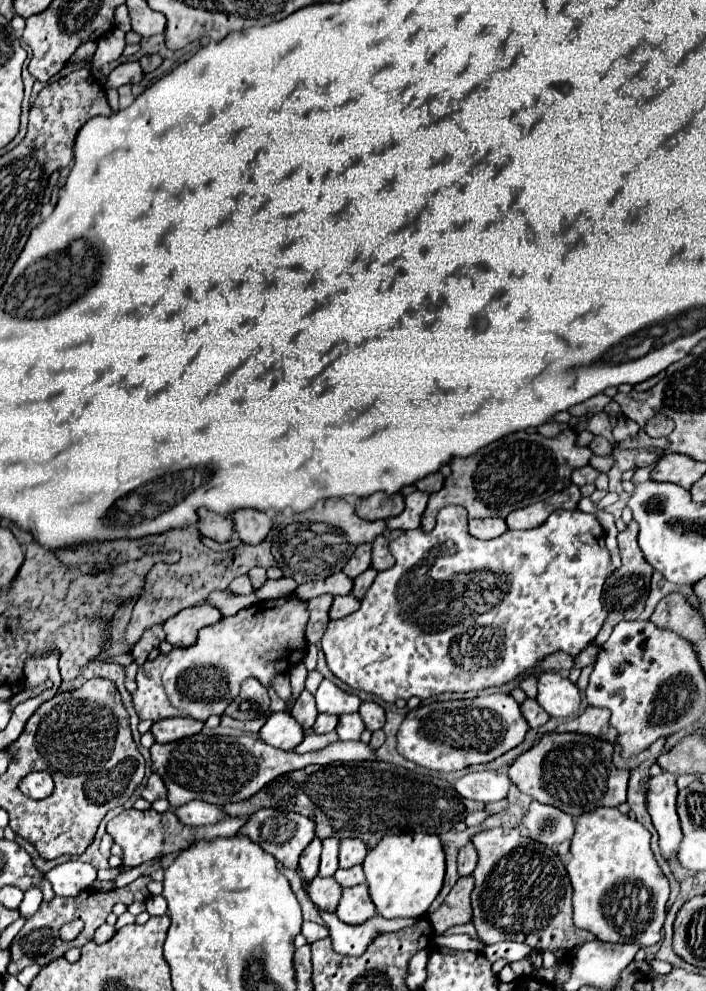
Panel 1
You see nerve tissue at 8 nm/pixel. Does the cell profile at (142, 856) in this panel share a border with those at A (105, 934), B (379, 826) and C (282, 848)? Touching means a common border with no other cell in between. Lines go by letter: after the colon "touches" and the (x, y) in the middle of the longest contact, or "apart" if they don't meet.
A: apart
B: touches (236, 816)
C: touches (242, 825)

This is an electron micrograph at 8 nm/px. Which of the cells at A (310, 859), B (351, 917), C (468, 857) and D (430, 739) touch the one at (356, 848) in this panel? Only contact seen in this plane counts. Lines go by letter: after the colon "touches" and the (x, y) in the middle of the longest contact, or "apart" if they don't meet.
A: apart
B: apart
C: apart
D: apart

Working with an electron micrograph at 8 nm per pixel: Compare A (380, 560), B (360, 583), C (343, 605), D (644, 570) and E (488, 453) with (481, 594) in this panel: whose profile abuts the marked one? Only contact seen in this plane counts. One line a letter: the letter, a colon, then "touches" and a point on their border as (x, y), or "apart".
A: touches (391, 555)
B: touches (370, 585)
C: touches (347, 615)
D: touches (603, 605)
E: touches (441, 509)

